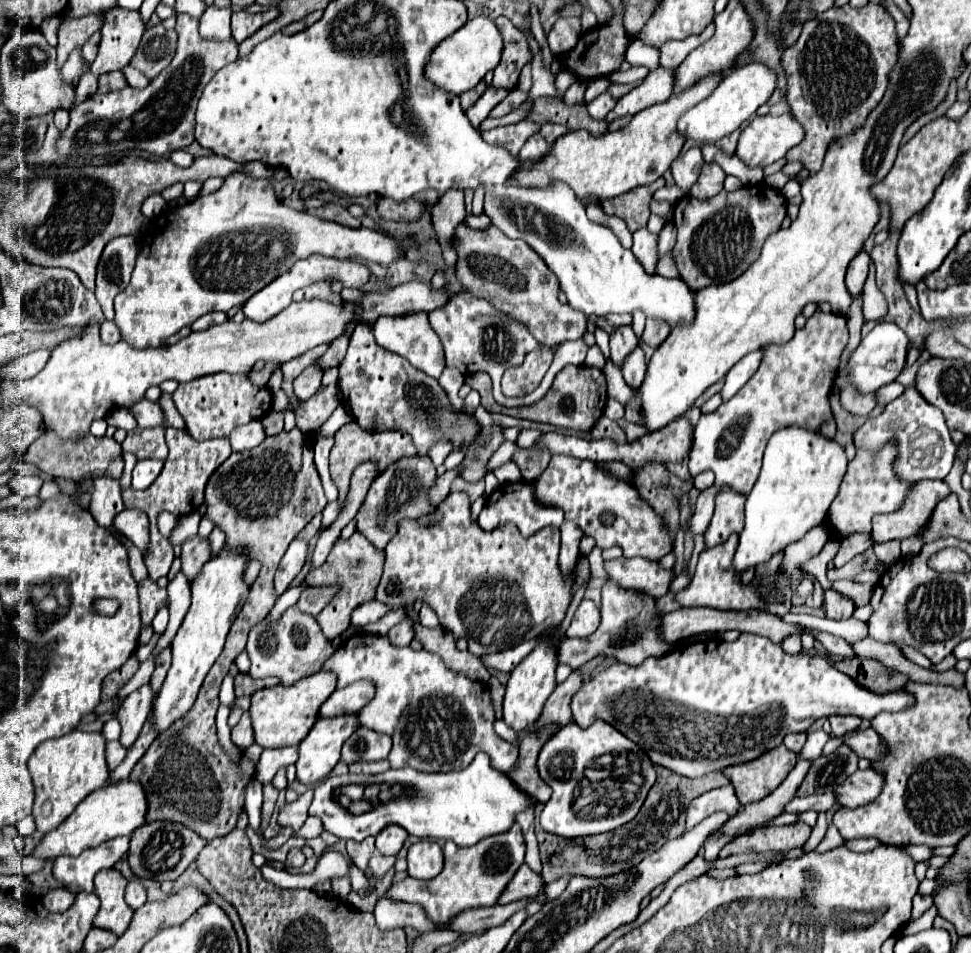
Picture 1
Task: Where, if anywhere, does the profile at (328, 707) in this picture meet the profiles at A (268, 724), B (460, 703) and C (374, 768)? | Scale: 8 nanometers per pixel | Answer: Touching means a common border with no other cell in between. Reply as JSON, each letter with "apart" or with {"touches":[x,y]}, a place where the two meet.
{"A":{"touches":[323,702]},"B":{"touches":[357,681]},"C":"apart"}

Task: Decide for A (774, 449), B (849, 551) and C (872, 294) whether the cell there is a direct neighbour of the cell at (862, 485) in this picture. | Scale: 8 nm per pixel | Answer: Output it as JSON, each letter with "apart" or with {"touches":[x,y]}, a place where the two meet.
{"A":{"touches":[836,494]},"B":{"touches":[855,533]},"C":"apart"}

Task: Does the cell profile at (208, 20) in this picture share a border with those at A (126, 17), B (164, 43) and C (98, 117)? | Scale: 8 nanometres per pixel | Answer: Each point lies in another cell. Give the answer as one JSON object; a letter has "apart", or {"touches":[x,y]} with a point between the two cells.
{"A":"apart","B":"apart","C":{"touches":[210,39]}}

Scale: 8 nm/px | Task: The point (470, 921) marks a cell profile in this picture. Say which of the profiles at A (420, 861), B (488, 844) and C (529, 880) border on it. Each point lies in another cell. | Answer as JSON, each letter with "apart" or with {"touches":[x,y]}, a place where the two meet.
{"A":"apart","B":{"touches":[470,909]},"C":{"touches":[521,898]}}

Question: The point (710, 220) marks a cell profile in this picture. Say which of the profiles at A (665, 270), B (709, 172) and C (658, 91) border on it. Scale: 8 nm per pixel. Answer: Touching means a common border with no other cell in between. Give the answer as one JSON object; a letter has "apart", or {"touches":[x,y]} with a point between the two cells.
{"A":{"touches":[675,264]},"B":{"touches":[706,198]},"C":"apart"}

